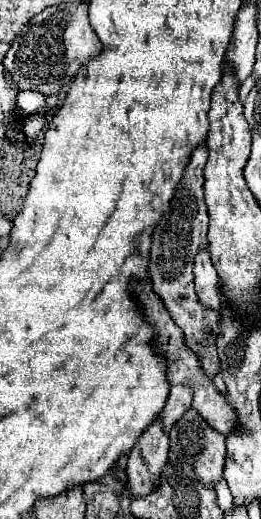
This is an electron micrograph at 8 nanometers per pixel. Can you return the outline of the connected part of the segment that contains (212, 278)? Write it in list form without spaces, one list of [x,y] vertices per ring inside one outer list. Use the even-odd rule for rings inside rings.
[[[206,246],[194,258],[194,282],[196,282],[196,294],[198,294],[200,302],[204,302],[204,306],[220,310],[218,274],[212,266],[212,260],[210,260]]]

